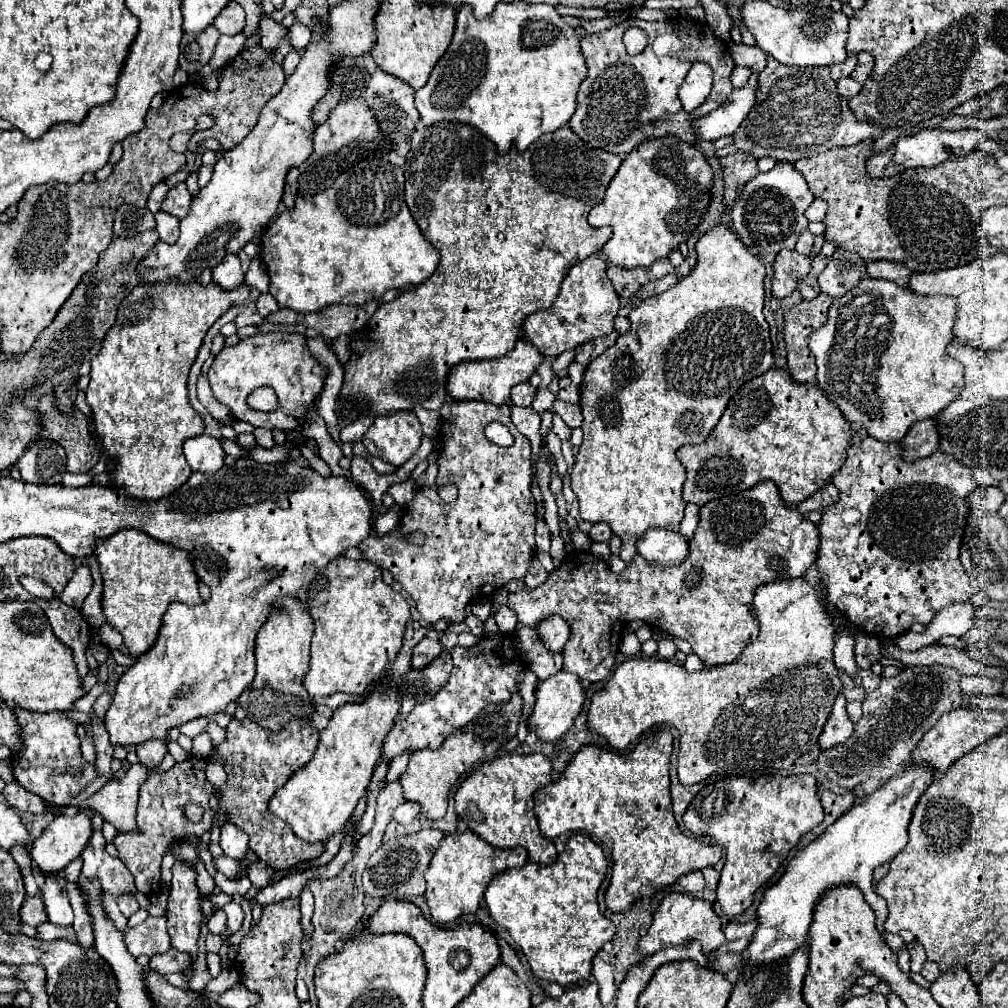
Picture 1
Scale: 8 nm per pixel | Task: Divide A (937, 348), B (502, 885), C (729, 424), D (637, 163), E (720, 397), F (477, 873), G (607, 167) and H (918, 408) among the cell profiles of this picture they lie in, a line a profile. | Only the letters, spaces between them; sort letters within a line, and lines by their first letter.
A H
B
C
D
E
F
G

